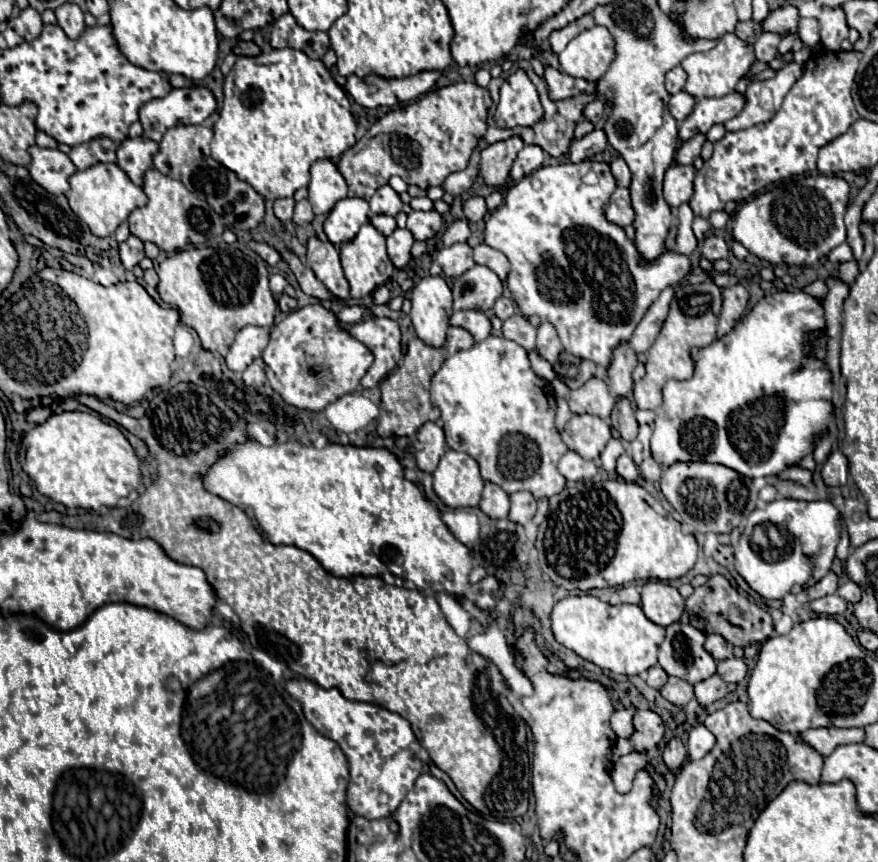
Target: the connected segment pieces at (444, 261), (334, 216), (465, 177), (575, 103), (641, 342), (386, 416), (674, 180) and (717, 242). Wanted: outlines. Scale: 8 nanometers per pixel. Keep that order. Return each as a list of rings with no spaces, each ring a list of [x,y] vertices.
[[[453,244],[449,248],[441,248],[437,252],[437,262],[443,268],[445,276],[457,278],[461,276],[465,270],[473,268],[473,250],[469,244]]]
[[[345,198],[335,204],[325,220],[327,238],[339,246],[357,236],[359,228],[369,222],[369,204],[361,198]]]
[[[473,158],[463,172],[455,172],[455,174],[451,174],[445,180],[443,190],[449,192],[449,194],[453,194],[453,196],[459,196],[459,194],[463,194],[465,190],[471,188],[471,184],[475,182],[477,174],[479,174],[479,166],[475,166],[475,158]]]
[[[520,60],[517,64],[519,68],[527,72],[527,76],[529,76],[533,84],[537,86],[537,92],[541,94],[541,104],[543,104],[545,114],[543,114],[543,118],[541,118],[535,126],[519,126],[519,128],[515,128],[515,130],[513,130],[513,128],[497,128],[495,124],[491,124],[489,130],[487,130],[487,134],[485,134],[485,138],[483,138],[483,142],[485,142],[485,144],[495,144],[495,142],[507,140],[507,138],[511,138],[511,136],[521,136],[521,138],[525,140],[525,144],[537,144],[537,146],[541,146],[547,154],[551,154],[551,156],[555,156],[555,158],[567,154],[569,144],[571,144],[571,140],[573,140],[573,128],[575,128],[577,122],[583,118],[581,112],[583,112],[585,104],[593,100],[593,96],[579,94],[577,98],[567,98],[567,100],[557,100],[557,102],[555,102],[555,100],[549,98],[549,92],[547,92],[547,85],[544,78],[535,74],[529,61]]]
[[[669,286],[661,292],[661,296],[649,306],[647,314],[643,316],[643,320],[639,322],[639,326],[635,328],[631,340],[629,340],[629,346],[639,354],[639,352],[647,352],[653,344],[653,340],[657,338],[665,318],[667,318],[667,312],[669,312],[669,302],[675,294],[677,286]]]
[[[419,338],[409,342],[407,348],[407,356],[403,356],[401,364],[397,366],[397,370],[385,378],[381,382],[381,408],[385,412],[381,412],[379,416],[379,426],[377,426],[377,434],[381,438],[387,436],[413,436],[431,416],[431,400],[429,400],[429,382],[431,376],[435,374],[433,368],[433,358],[437,350],[423,344]]]
[[[671,164],[663,182],[663,196],[671,208],[681,206],[693,196],[695,166],[693,164]]]
[[[707,236],[703,246],[701,246],[701,254],[709,260],[709,262],[715,262],[715,260],[721,260],[721,258],[727,258],[729,256],[729,246],[727,242],[721,238],[721,236]]]

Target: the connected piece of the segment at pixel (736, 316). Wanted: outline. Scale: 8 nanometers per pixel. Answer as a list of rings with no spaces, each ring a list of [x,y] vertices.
[[[741,284],[723,288],[723,310],[721,310],[719,324],[717,324],[717,336],[719,338],[729,334],[737,326],[741,316],[745,314],[747,296],[749,296],[749,292]]]

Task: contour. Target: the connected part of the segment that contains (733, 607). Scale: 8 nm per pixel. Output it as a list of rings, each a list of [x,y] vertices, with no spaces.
[[[721,574],[709,576],[707,584],[693,590],[693,594],[687,598],[687,612],[695,628],[705,634],[721,634],[729,644],[739,648],[745,648],[749,644],[763,644],[773,636],[771,616],[763,608],[741,596]]]

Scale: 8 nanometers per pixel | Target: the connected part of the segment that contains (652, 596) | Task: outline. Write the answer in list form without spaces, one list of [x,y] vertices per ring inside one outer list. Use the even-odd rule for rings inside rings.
[[[647,582],[641,588],[641,598],[641,608],[645,616],[663,628],[679,622],[685,610],[685,598],[677,592],[677,588],[669,586],[667,582]]]

